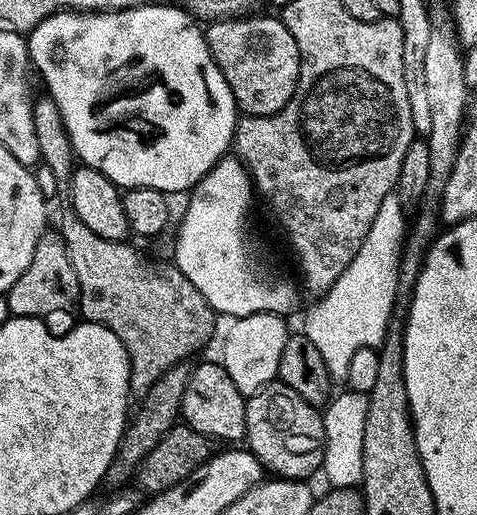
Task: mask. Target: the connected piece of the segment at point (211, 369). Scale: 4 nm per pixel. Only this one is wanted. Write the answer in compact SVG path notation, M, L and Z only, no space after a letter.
M221 362L214 364L194 364L190 370L188 386L184 386L181 419L185 427L196 430L208 438L223 436L230 442L242 442L246 439L246 401L247 397L232 382L232 374L228 374Z

